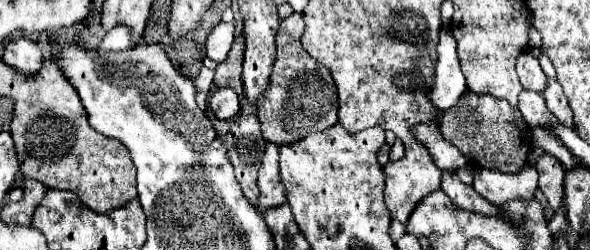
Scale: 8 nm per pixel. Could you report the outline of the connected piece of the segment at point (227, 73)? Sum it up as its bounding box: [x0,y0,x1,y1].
[215,31,245,93]

